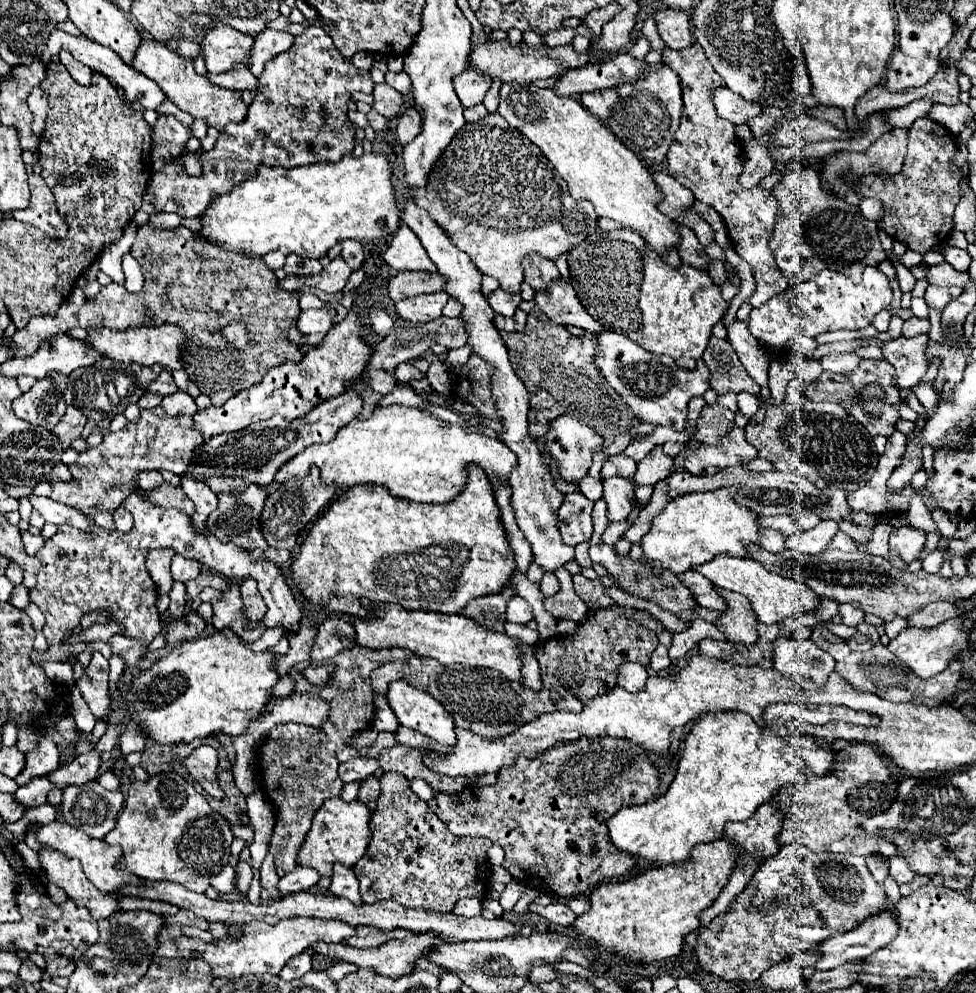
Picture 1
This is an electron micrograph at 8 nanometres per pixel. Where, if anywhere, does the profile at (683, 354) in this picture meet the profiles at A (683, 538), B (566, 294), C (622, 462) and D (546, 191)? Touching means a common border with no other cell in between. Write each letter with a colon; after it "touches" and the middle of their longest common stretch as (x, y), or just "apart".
A: apart
B: touches (585, 307)
C: apart
D: touches (581, 241)

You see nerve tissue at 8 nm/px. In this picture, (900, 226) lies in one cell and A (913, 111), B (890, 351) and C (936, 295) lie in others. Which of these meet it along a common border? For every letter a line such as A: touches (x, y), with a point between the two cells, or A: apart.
A: touches (916, 120)
B: apart
C: apart

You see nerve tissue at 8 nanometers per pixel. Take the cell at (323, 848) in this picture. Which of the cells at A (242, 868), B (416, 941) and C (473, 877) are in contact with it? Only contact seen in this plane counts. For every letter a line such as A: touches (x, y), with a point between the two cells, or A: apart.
A: apart
B: apart
C: touches (368, 843)

